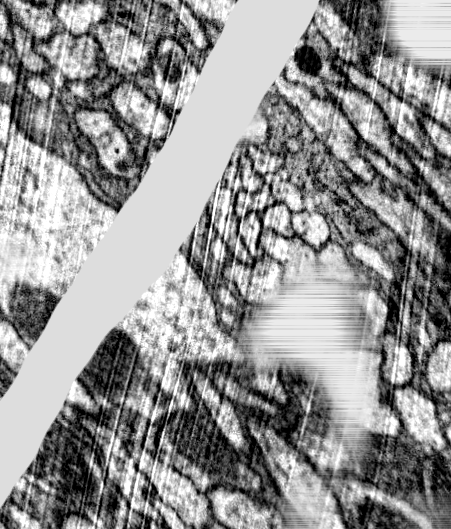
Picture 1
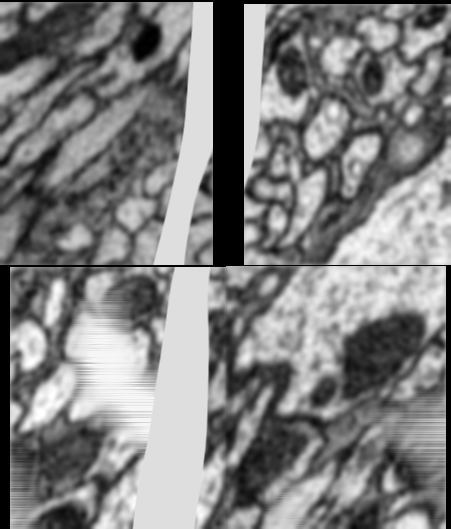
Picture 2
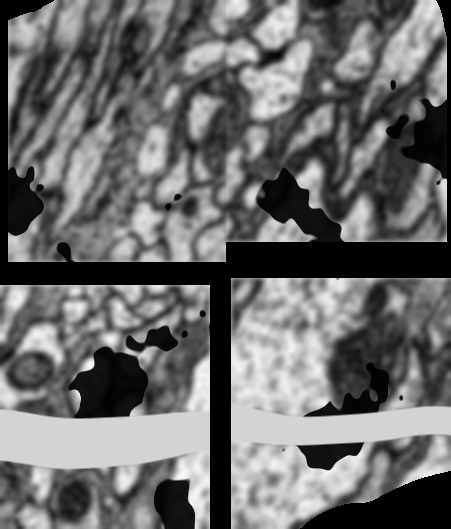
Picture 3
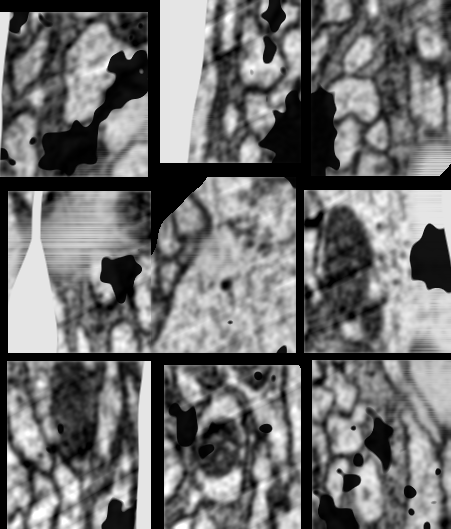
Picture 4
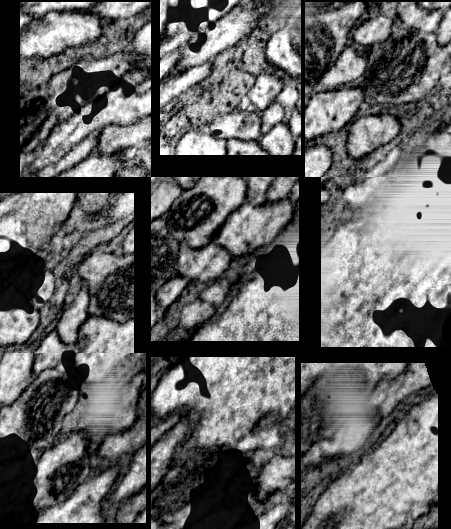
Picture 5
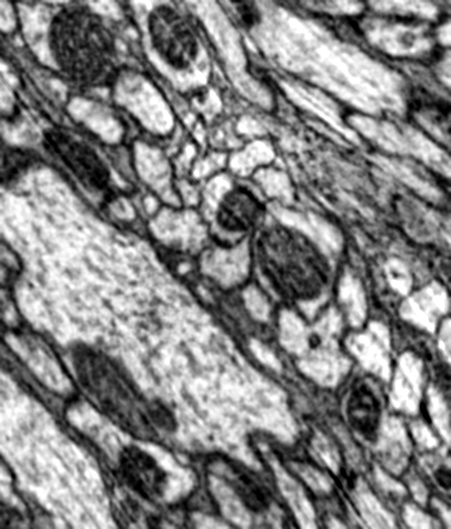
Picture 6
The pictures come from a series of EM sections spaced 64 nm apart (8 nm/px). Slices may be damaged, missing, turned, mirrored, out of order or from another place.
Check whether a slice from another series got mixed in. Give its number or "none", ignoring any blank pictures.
none

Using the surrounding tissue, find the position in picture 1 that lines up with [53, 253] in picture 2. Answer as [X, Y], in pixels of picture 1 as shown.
[380, 261]

